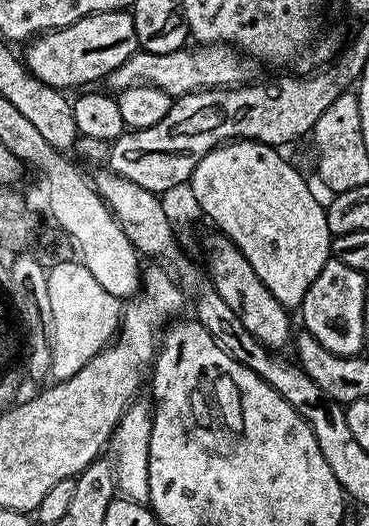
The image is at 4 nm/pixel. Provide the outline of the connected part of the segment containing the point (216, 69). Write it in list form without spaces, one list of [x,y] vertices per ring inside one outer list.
[[[205,44],[195,46],[192,52],[187,51],[153,54],[140,50],[121,66],[117,66],[117,70],[107,75],[105,84],[115,88],[111,90],[116,93],[124,92],[126,88],[132,88],[138,84],[151,84],[172,98],[178,98],[190,92],[201,92],[204,88],[243,86],[252,79],[252,61],[240,55],[230,44]]]

